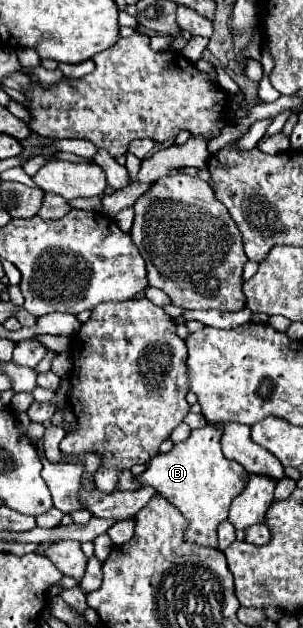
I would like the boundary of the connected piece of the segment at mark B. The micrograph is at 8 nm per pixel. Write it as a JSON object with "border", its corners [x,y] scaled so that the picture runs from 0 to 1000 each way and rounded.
{"border":[[[696,675],[637,685],[611,704],[578,707],[571,717],[558,717],[551,723],[518,723],[512,729],[498,729],[485,748],[446,758],[459,777],[472,774],[512,777],[525,790],[578,803],[578,809],[611,822],[617,841],[604,850],[617,863],[696,873],[716,873],[723,831],[749,828],[762,799],[809,780],[822,764],[822,755],[795,739],[749,732],[736,726],[723,697],[729,688]]]}

